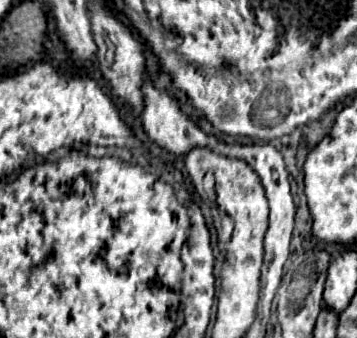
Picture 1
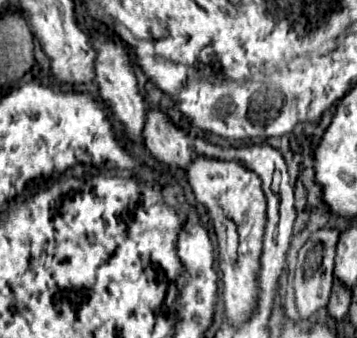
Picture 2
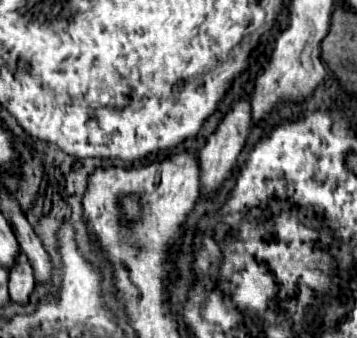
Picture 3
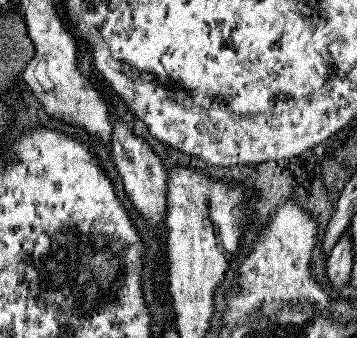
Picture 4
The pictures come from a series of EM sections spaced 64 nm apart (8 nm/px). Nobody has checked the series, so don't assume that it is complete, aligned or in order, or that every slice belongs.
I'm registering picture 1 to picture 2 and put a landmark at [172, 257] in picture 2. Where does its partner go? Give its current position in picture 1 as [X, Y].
[165, 259]

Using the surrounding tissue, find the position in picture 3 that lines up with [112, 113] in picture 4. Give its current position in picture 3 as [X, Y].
[244, 113]

